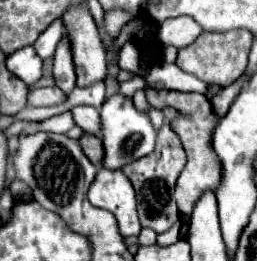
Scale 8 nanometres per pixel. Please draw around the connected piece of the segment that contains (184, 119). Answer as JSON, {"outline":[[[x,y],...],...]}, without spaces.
{"outline":[[[146,89],[146,97],[148,97],[150,105],[154,105],[156,109],[164,109],[164,105],[170,105],[180,113],[176,119],[170,121],[170,129],[180,137],[184,151],[188,155],[188,161],[176,181],[176,203],[181,214],[192,214],[192,209],[196,205],[196,197],[200,197],[200,193],[204,193],[204,189],[212,189],[216,185],[216,181],[220,181],[220,161],[216,161],[216,153],[210,147],[210,137],[218,123],[216,115],[212,113],[210,101],[200,93],[180,93],[180,91],[170,91],[170,93],[160,91],[158,93],[152,89]]]}

